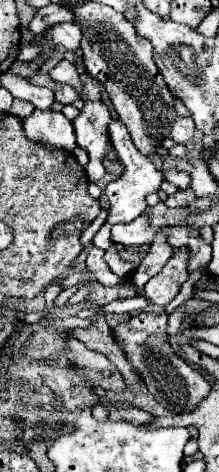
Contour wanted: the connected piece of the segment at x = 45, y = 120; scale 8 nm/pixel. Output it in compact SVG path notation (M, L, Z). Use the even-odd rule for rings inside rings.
M34 110L23 120L23 126L25 126L27 138L33 142L51 144L51 146L63 148L67 152L73 152L77 148L73 124L61 112Z

